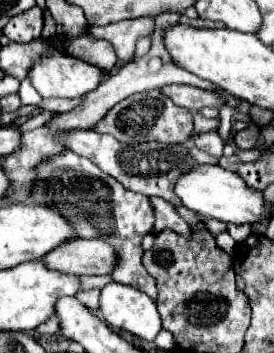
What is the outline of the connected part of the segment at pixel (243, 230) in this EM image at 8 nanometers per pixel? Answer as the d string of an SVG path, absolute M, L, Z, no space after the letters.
M230 224L230 226L228 226L228 234L230 234L236 242L242 242L242 240L246 240L246 238L252 234L252 228L250 228L248 224L242 224L242 226Z

